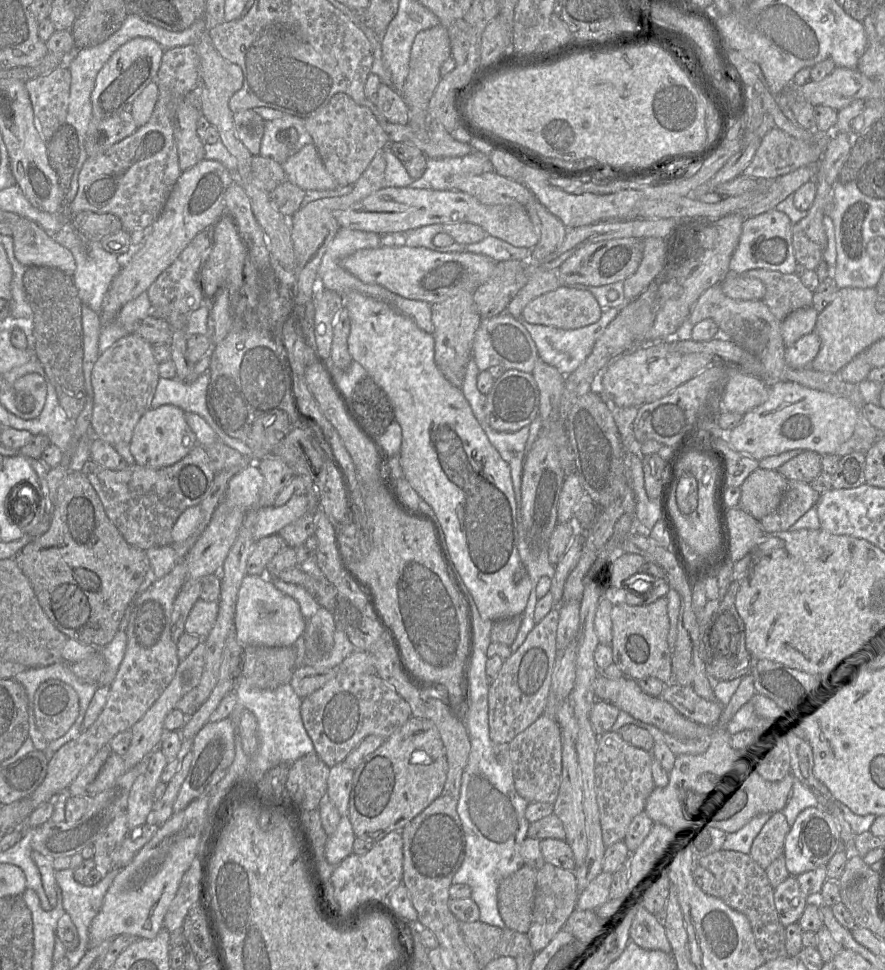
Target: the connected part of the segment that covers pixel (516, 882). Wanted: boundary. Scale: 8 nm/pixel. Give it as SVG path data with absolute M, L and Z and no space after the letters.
M524 864L498 886L498 908L506 928L528 932L536 895L538 869Z

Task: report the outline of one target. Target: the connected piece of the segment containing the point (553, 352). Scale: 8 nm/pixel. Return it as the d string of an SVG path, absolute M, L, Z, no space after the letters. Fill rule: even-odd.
M623 282L599 287L582 284L570 286L588 291L595 297L602 310L596 323L575 330L561 330L550 326L530 324L523 318L515 319L507 312L492 318L481 319L471 349L471 357L479 371L487 370L492 366L502 366L505 370L514 369L531 373L536 360L539 358L544 363L556 368L563 376L574 372L589 356L596 340L602 335L605 328L628 302L624 296ZM610 290L614 290L618 294L614 301L609 301L606 297Z

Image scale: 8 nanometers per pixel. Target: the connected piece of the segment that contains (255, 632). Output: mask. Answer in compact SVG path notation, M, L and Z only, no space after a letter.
M245 575L235 610L236 639L240 646L288 647L303 636L306 619L298 602L279 591L266 576Z

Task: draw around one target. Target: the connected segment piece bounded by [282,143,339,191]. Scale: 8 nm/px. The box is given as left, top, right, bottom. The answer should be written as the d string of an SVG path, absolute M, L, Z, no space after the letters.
M313 143L306 144L282 163L286 179L305 191L333 190L339 185L326 170Z

